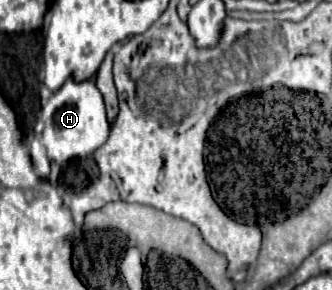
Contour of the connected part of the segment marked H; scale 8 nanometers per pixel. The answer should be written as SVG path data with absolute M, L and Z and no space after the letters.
M68 78L60 90L54 92L50 102L42 110L42 144L46 148L46 154L50 160L58 164L66 164L72 158L86 158L96 148L100 148L110 132L110 124L106 118L106 106L104 98L100 96L100 90L96 88L96 82L82 80L76 82Z

